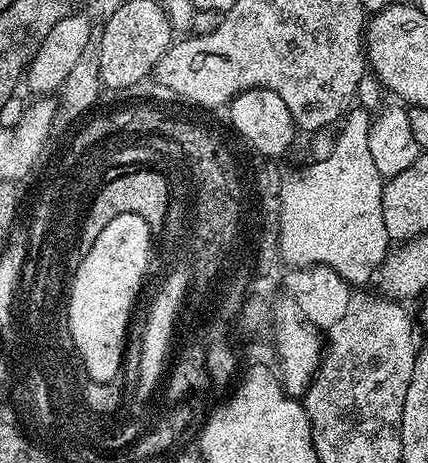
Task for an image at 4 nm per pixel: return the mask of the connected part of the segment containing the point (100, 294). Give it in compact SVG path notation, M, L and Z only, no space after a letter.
M121 214L117 218L113 218L109 222L108 226L101 230L101 234L97 234L97 238L92 242L91 251L83 255L83 258L87 261L87 264L82 264L79 268L79 280L74 280L73 282L73 298L71 299L71 329L73 329L73 335L79 340L79 352L78 352L78 363L83 363L87 360L83 366L81 366L82 371L87 374L91 382L95 384L99 383L109 383L114 381L116 377L120 375L121 369L124 367L124 351L125 351L125 341L128 339L129 325L133 320L133 311L131 312L131 307L135 304L135 299L140 299L141 289L144 287L145 278L143 280L143 275L147 272L147 253L152 253L151 248L148 244L149 240L147 238L149 235L149 229L145 218L141 218L137 214Z

